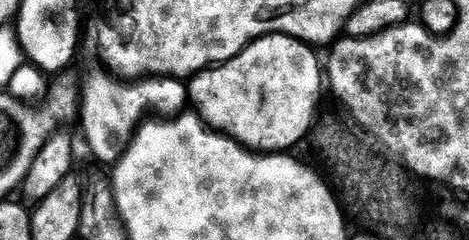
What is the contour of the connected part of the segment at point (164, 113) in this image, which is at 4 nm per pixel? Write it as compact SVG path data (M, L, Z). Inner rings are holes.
M103 73L92 74L83 82L78 122L84 125L84 138L93 156L100 162L115 164L128 151L145 119L155 116L160 120L171 120L185 113L190 99L187 85L178 78L146 78L127 82L117 80L111 73Z

